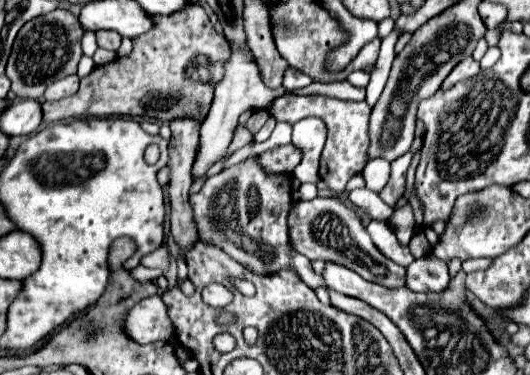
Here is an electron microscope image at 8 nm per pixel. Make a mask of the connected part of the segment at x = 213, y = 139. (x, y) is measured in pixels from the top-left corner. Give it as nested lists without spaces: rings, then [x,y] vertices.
[[[231,48],[231,58],[225,62],[225,78],[215,86],[213,106],[201,124],[201,150],[197,150],[197,162],[193,162],[193,180],[203,178],[207,170],[227,152],[237,128],[237,120],[245,110],[265,110],[273,98],[284,95],[288,95],[288,92],[283,86],[270,89],[261,82],[257,62],[249,52]]]

